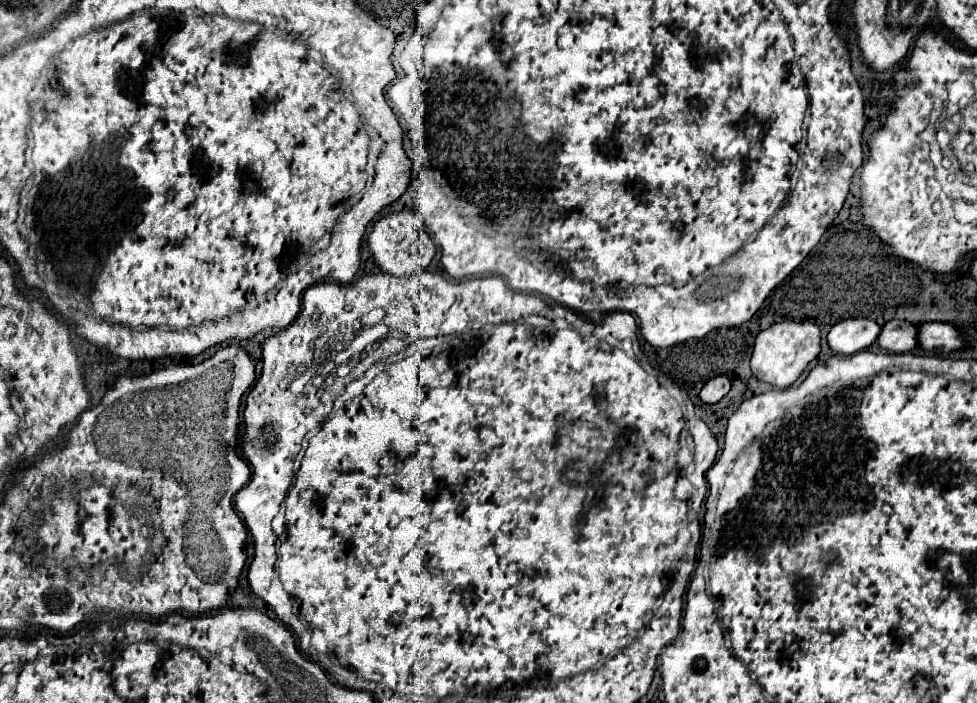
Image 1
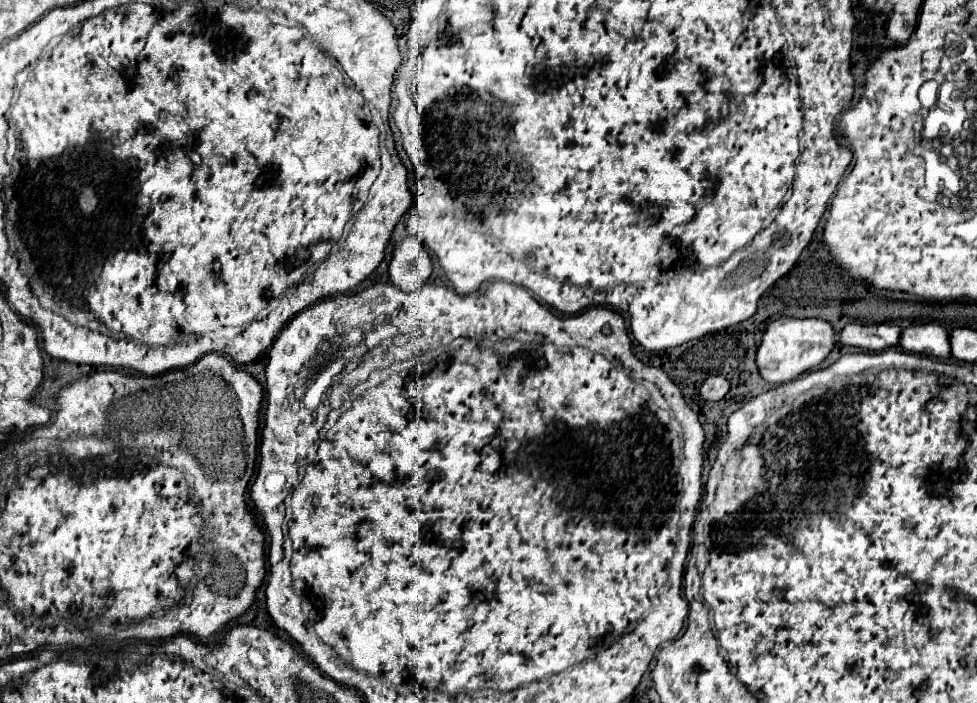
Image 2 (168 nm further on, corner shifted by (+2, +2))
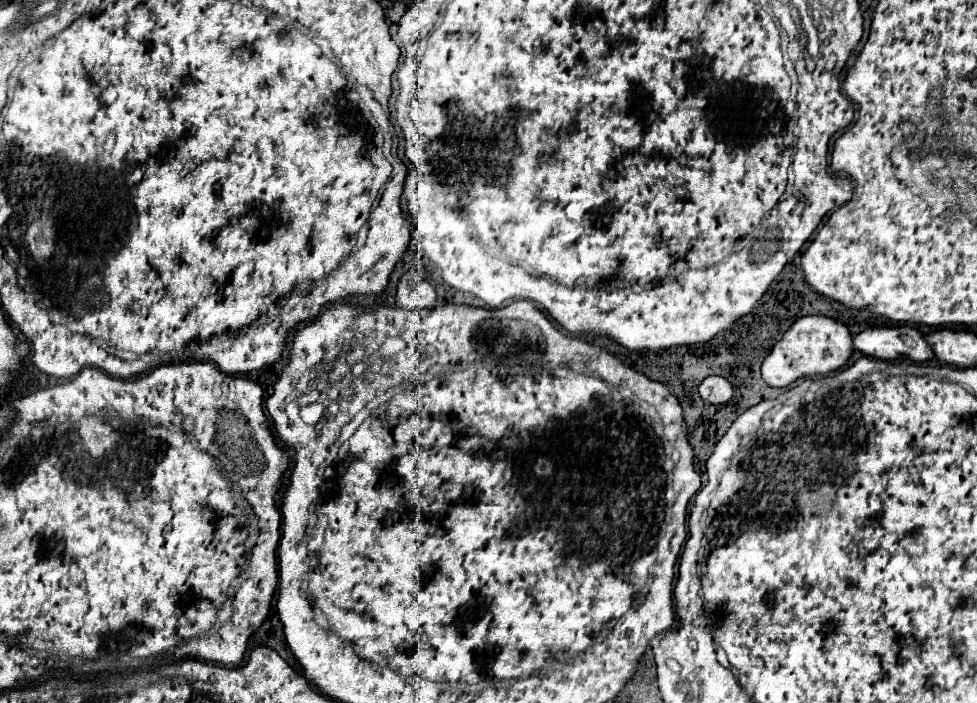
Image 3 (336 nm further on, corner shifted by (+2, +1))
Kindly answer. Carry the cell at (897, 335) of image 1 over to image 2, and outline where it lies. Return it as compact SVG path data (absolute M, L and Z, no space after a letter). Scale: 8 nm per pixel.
M912 325L900 335L900 349L926 357L950 357L948 331L940 325Z

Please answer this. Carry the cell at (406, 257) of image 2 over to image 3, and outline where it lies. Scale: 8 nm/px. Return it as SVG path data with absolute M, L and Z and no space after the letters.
M408 270L398 284L396 306L408 310L430 310L438 306L438 296L432 284L428 284L416 270Z

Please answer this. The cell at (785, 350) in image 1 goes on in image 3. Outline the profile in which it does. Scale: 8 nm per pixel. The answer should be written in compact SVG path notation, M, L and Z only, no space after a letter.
M802 316L798 318L782 336L780 342L772 348L768 358L762 364L762 378L768 386L786 388L800 378L820 376L844 368L854 352L852 334L846 324L828 318L828 316Z

